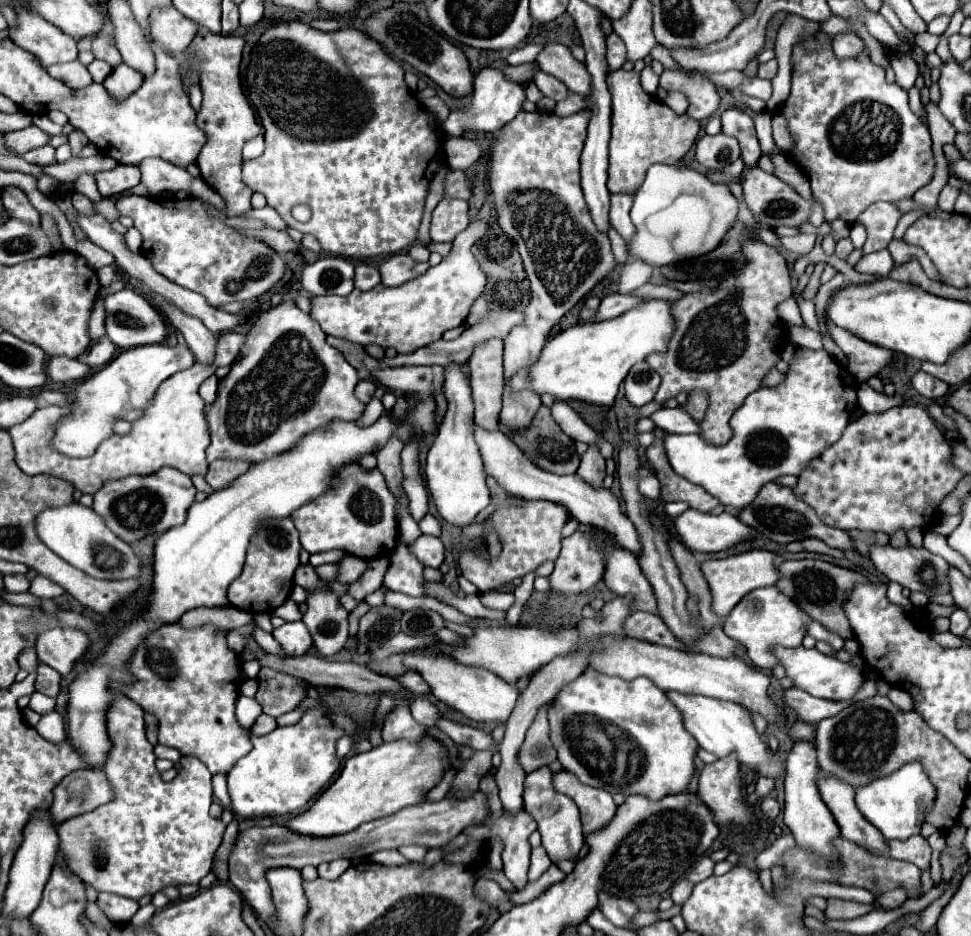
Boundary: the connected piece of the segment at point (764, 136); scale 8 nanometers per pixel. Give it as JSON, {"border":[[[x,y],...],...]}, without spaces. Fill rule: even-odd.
{"border":[[[759,113],[755,117],[755,129],[757,129],[757,139],[759,139],[759,145],[761,145],[761,151],[765,155],[769,155],[775,147],[773,143],[773,137],[771,137],[771,113]]]}

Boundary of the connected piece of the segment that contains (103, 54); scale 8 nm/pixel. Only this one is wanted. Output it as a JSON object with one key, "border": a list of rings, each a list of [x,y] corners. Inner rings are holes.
{"border":[[[103,31],[101,35],[97,35],[97,39],[93,39],[93,55],[95,59],[101,59],[105,63],[109,63],[111,67],[117,67],[119,63],[123,63],[121,53],[115,47],[115,37],[109,31]]]}

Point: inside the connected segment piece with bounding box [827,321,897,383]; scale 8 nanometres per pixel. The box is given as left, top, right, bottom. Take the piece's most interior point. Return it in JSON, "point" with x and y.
{"point":[864,360]}

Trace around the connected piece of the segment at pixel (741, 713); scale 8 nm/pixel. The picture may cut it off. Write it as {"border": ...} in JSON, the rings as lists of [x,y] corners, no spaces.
{"border":[[[665,691],[665,695],[681,711],[683,727],[697,739],[699,747],[703,747],[705,751],[711,751],[717,757],[725,757],[725,755],[729,755],[729,751],[735,751],[739,763],[755,767],[765,777],[775,779],[783,773],[779,757],[767,749],[767,745],[763,743],[763,739],[759,737],[759,733],[753,727],[749,711],[745,711],[741,705],[737,705],[733,701],[711,699],[705,695],[685,695],[679,691]]]}

